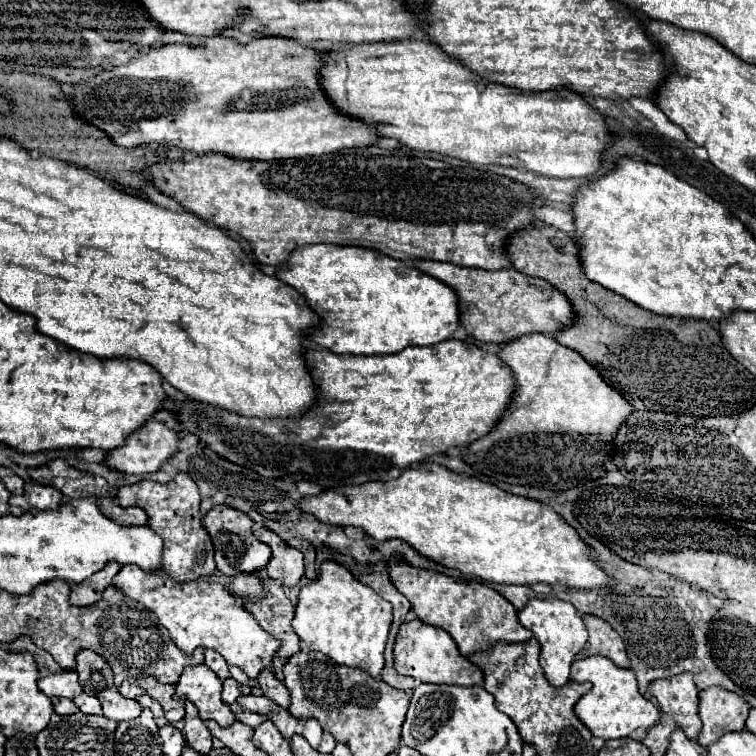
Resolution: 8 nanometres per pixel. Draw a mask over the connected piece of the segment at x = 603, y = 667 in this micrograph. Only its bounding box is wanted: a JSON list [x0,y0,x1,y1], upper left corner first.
[570,656,662,740]

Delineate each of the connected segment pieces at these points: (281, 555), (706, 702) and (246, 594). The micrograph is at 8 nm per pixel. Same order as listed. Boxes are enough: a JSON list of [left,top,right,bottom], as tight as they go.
[[256,528,304,586],[698,686,748,746],[226,572,270,606]]

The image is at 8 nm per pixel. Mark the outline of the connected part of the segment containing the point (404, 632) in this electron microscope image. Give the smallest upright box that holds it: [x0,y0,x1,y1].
[394,620,484,686]

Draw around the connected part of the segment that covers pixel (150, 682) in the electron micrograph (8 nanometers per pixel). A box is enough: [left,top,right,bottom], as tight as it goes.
[136,676,174,710]

